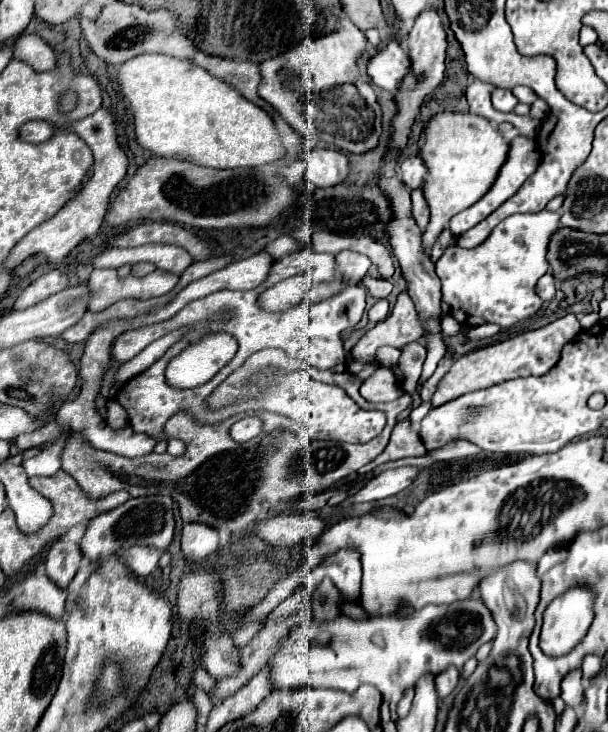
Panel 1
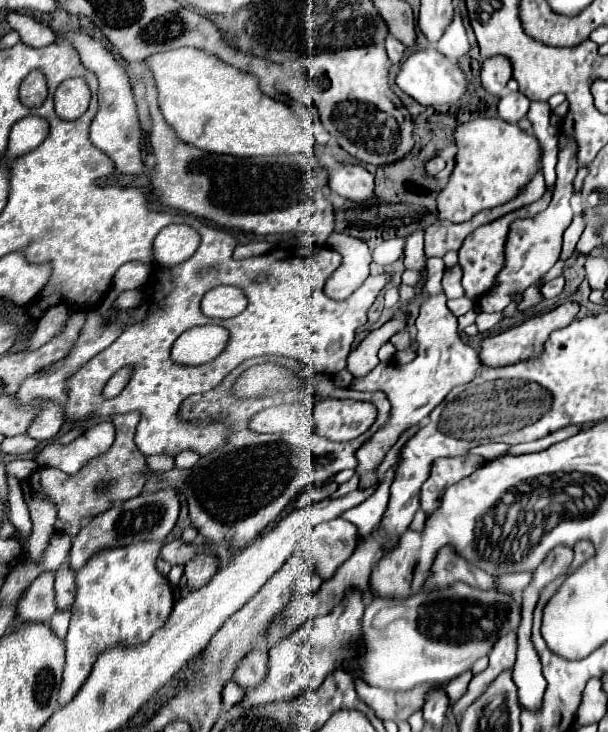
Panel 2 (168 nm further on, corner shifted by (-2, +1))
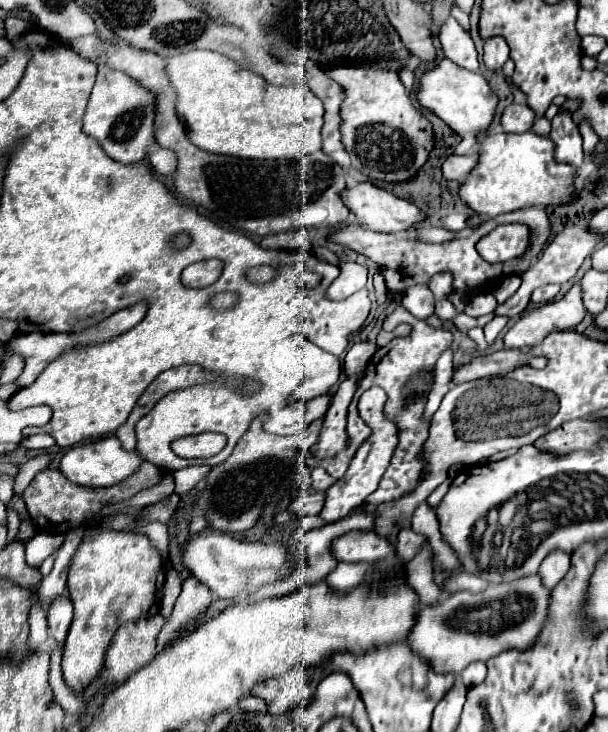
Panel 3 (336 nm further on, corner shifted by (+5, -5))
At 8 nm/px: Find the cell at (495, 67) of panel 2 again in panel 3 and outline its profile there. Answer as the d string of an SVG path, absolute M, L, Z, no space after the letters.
M497 37L497 39L489 39L483 47L483 65L493 71L493 73L499 73L503 63L509 59L509 47L507 43Z

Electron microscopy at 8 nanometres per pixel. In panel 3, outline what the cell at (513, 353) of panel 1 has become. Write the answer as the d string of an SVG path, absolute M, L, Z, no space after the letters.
M579 283L561 299L547 303L545 307L531 311L529 315L521 317L503 337L507 349L521 349L521 347L535 347L539 345L549 333L565 331L581 323L587 309L581 301L581 287Z

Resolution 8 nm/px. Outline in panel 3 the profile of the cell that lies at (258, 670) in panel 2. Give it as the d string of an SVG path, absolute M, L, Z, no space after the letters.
M265 679L265 681L261 681L259 685L253 687L253 695L255 695L255 697L261 697L261 699L267 701L267 703L271 703L273 697L277 695L277 681L275 681L275 679Z

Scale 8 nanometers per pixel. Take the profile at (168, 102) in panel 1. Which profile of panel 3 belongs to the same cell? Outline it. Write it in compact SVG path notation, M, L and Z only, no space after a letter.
M187 51L169 57L165 73L177 95L175 111L187 127L189 141L199 149L239 159L301 159L321 149L319 131L323 125L323 103L307 85L267 85L259 75L237 67L237 63L225 59L225 55L217 55L215 51Z

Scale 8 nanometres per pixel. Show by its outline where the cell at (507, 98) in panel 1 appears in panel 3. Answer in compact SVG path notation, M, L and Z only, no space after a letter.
M511 103L505 107L505 111L501 115L501 125L507 133L525 133L533 125L533 119L535 119L535 115L527 105Z

